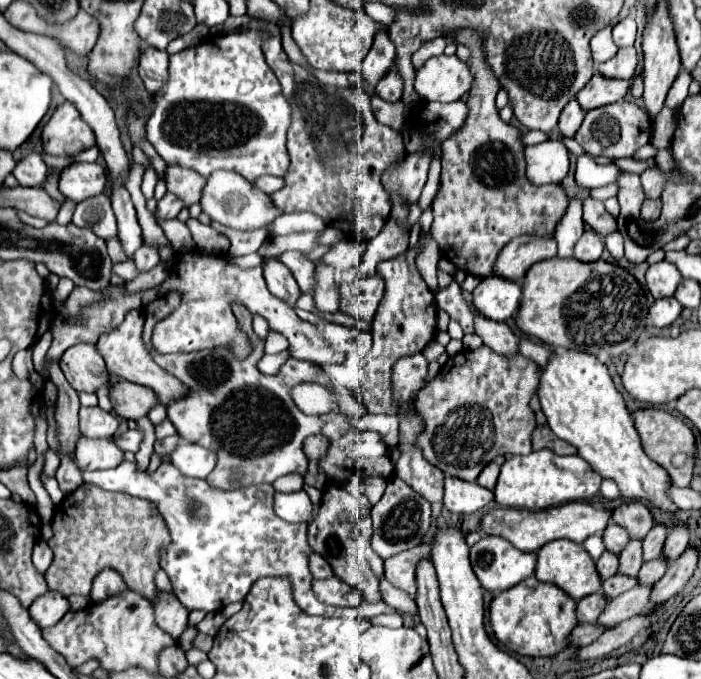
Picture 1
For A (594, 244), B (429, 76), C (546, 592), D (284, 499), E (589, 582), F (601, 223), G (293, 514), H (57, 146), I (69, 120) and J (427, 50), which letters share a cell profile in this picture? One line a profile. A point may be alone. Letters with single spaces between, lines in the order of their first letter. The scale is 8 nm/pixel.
A
B
C
D G
E
F
H I
J

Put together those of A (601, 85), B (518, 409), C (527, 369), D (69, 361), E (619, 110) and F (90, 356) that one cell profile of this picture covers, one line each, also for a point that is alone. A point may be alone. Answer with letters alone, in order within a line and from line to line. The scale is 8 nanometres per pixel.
A
B C
D F
E

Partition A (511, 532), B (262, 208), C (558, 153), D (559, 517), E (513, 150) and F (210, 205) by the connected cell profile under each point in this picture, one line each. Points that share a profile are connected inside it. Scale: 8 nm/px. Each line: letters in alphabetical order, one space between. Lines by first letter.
A D
B F
C
E

